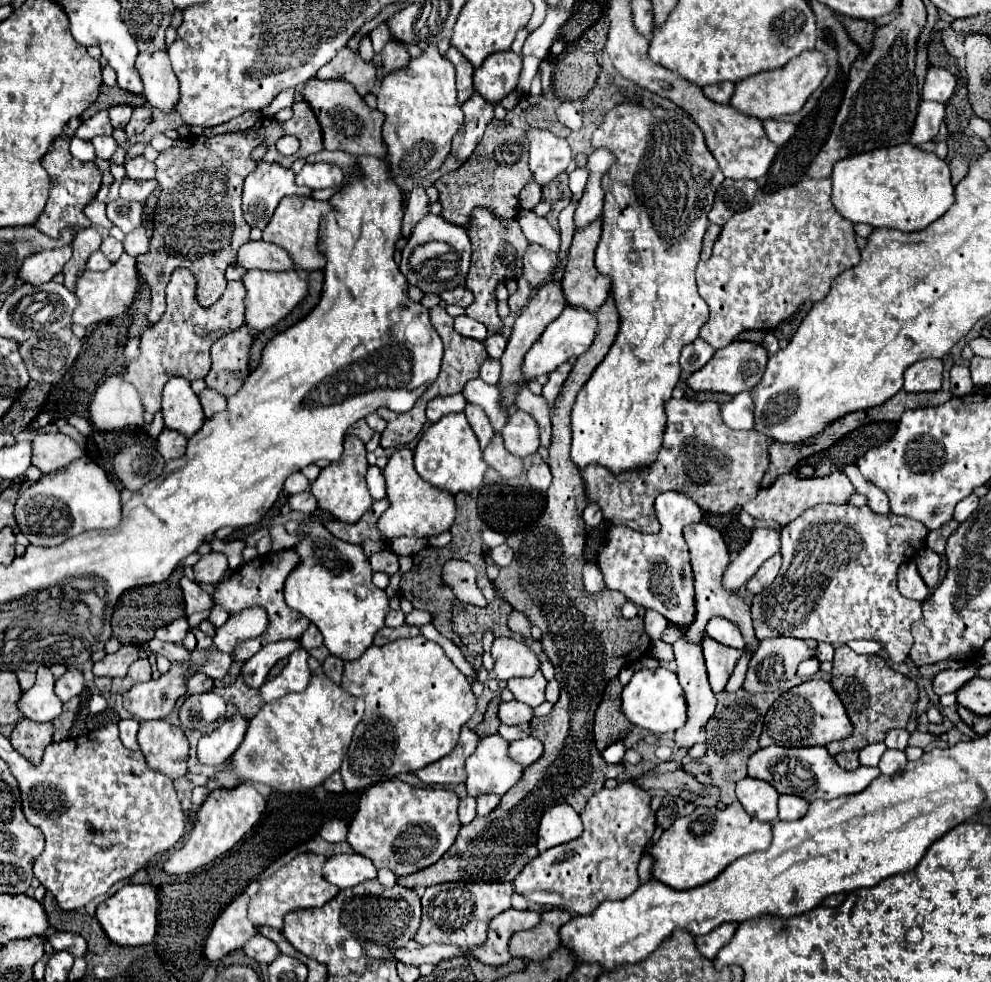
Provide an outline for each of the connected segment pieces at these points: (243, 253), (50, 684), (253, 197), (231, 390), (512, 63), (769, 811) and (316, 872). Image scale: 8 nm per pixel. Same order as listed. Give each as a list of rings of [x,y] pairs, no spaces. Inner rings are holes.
[[[248,241],[246,245],[242,245],[238,251],[238,265],[246,269],[264,269],[264,271],[296,269],[288,251],[266,241]]]
[[[46,665],[36,671],[36,683],[18,699],[18,709],[34,721],[52,721],[62,713],[62,701],[54,693],[54,675]]]
[[[258,163],[258,167],[246,177],[242,193],[242,211],[250,227],[264,229],[276,209],[286,197],[304,189],[296,187],[294,171],[284,169],[278,163]]]
[[[242,325],[212,345],[212,369],[206,375],[206,385],[230,397],[242,387],[242,373],[248,377],[248,357],[254,341],[252,329]]]
[[[502,51],[486,57],[474,73],[474,89],[488,101],[500,103],[518,85],[522,57],[512,51]]]
[[[744,777],[736,785],[736,795],[748,815],[766,823],[772,823],[778,817],[778,791],[770,783]]]
[[[298,855],[290,863],[286,863],[282,869],[278,869],[272,877],[264,879],[260,883],[258,893],[250,899],[248,919],[256,927],[270,925],[274,929],[282,929],[286,913],[296,911],[296,909],[320,907],[320,905],[328,903],[330,899],[334,899],[340,889],[334,887],[332,883],[328,883],[322,877],[322,865],[324,865],[324,861],[326,861],[324,855],[314,855],[314,857],[310,857],[310,855]]]

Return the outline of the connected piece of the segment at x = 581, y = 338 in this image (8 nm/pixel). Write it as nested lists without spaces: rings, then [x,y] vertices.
[[[568,305],[564,307],[564,311],[554,319],[554,323],[550,323],[544,333],[540,335],[540,339],[532,345],[532,349],[526,353],[524,357],[524,375],[528,381],[532,381],[534,377],[538,375],[548,375],[550,371],[554,371],[558,365],[562,365],[564,361],[568,359],[576,359],[580,357],[582,353],[586,353],[596,337],[596,331],[598,331],[598,321],[596,321],[596,315],[590,313],[588,309],[582,309],[582,307],[574,307],[574,305]]]

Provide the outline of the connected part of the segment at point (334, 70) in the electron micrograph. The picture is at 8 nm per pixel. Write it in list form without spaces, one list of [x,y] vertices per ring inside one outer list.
[[[344,47],[336,53],[336,57],[328,65],[324,65],[318,71],[318,79],[346,81],[358,91],[358,95],[364,97],[376,85],[376,71],[378,67],[372,61],[362,61],[360,55],[354,55],[352,51],[346,51]]]

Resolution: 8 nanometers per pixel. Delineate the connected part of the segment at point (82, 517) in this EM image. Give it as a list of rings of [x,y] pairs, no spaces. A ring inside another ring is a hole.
[[[80,457],[70,467],[44,475],[40,481],[26,487],[16,501],[16,521],[18,531],[32,543],[40,547],[60,545],[62,541],[92,529],[112,529],[122,519],[120,489],[108,479],[106,471]]]

